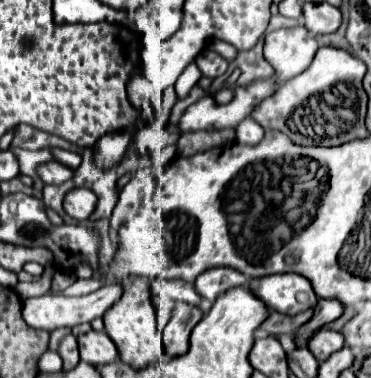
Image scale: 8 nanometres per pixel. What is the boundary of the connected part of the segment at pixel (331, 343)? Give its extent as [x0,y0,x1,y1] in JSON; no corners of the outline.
[308,328,344,362]

